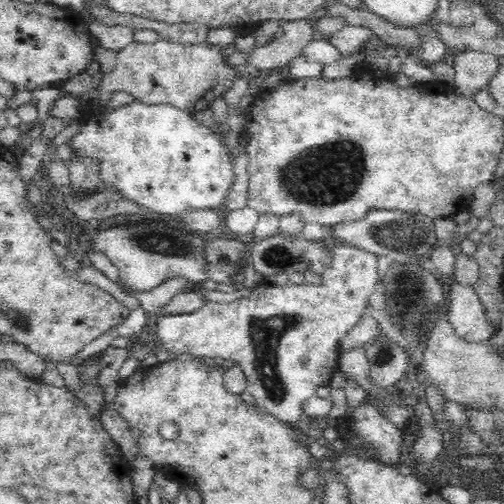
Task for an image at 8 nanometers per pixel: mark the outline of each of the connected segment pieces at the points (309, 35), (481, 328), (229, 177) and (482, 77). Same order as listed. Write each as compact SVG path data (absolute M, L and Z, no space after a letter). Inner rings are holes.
M307 19L283 21L280 30L282 36L277 35L264 46L256 47L251 52L246 66L263 70L262 75L270 69L277 70L282 65L287 65L293 58L299 57L304 46L308 46L312 40L321 37Z
M453 283L446 293L450 299L446 317L457 334L470 342L487 341L492 336L493 326L473 288Z
M98 88L83 92L78 99L83 110L79 117L83 127L68 141L73 150L71 157L84 156L98 161L104 186L112 186L118 194L153 213L184 215L194 210L223 210L225 198L236 182L235 164L225 142L217 138L210 127L198 123L191 113L171 104L132 101L101 114L103 109L96 104Z
M475 50L462 51L453 55L456 70L452 83L454 89L462 95L473 97L479 90L486 89L488 81L501 67L497 55Z

